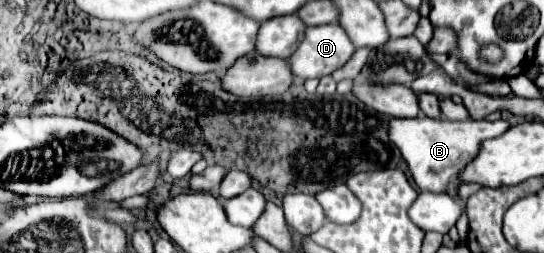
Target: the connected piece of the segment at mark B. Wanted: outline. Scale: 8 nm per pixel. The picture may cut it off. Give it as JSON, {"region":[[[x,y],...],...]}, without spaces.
{"region":[[[423,116],[423,118],[395,118],[389,122],[389,138],[391,138],[391,142],[395,142],[395,146],[401,150],[401,156],[409,164],[415,184],[423,192],[441,194],[447,190],[449,182],[453,178],[457,178],[469,162],[473,162],[473,158],[481,150],[481,142],[505,134],[509,130],[509,126],[511,124],[507,120],[451,122],[451,120],[431,120],[427,116]]]}

